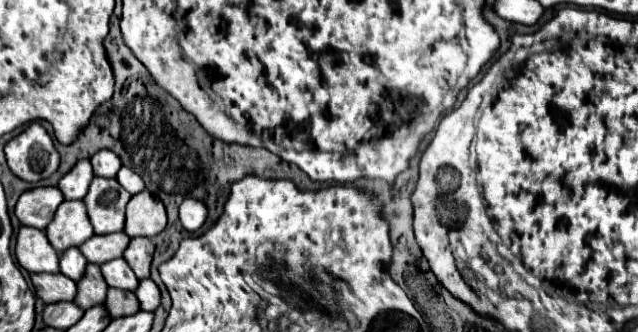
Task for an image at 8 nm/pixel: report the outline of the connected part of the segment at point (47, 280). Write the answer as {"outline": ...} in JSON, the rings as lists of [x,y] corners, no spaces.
{"outline":[[[36,273],[32,275],[32,283],[36,287],[36,295],[46,303],[56,301],[72,301],[76,297],[76,281],[68,279],[62,273]]]}

